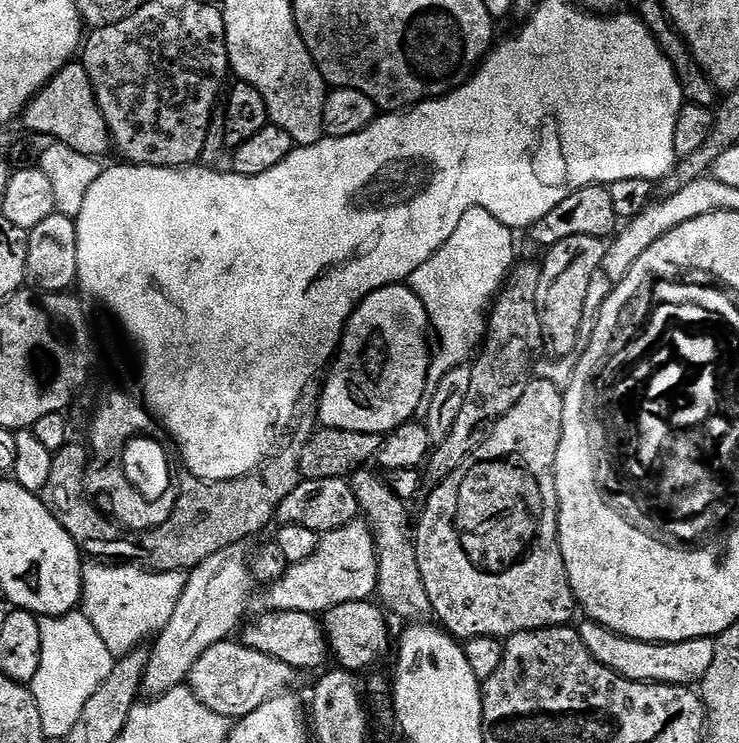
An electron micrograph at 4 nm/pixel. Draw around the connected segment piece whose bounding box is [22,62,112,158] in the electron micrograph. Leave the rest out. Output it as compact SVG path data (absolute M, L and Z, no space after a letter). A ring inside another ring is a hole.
M73 62L66 65L53 80L29 102L22 113L22 121L32 132L40 136L52 136L57 144L70 146L78 154L104 158L112 148L112 136L104 121L102 110L96 101L88 71L83 63Z

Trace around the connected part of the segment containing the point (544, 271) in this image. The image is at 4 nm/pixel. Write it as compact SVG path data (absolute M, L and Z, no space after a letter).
M599 236L562 238L562 242L547 249L545 256L548 257L542 260L536 305L544 335L549 341L556 340L556 352L561 356L570 354L582 337L580 327L584 324L584 307L592 292L592 279L600 272L605 247L605 241Z

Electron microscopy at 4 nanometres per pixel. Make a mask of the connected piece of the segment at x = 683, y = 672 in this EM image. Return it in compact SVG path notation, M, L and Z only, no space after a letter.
M585 619L583 623L584 625L579 625L578 631L582 642L586 642L586 650L590 650L590 654L594 654L594 658L602 662L602 666L628 680L647 684L696 686L704 679L706 670L710 670L710 662L714 662L716 642L712 638L694 638L681 644L651 644L619 636L614 630L589 619Z

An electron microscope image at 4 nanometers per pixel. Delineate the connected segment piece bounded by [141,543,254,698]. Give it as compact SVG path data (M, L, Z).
M243 543L231 544L226 550L218 550L218 554L210 554L206 562L202 562L197 568L187 573L188 581L186 590L182 590L182 598L178 600L177 609L173 617L167 622L162 631L157 633L151 645L146 674L143 676L141 689L147 697L160 696L168 693L172 688L181 687L188 678L194 663L210 648L222 640L229 639L239 629L245 619L248 599L254 589L254 572L250 567L250 552L247 552Z

